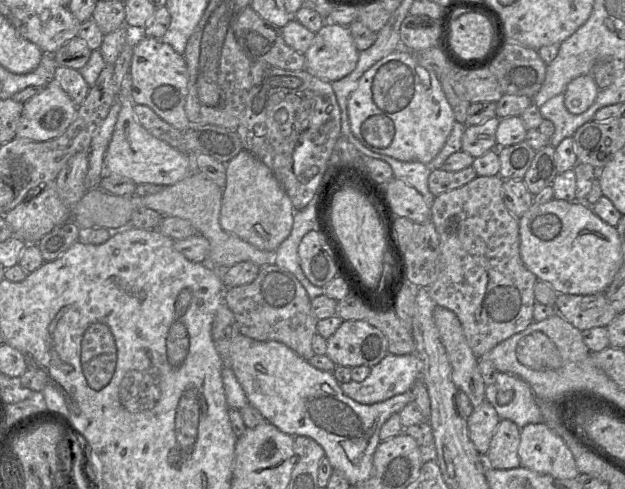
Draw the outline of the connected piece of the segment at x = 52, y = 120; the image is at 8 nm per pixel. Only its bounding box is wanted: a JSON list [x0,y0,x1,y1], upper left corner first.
[16,79,77,142]

